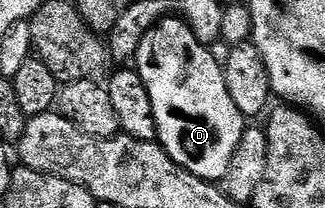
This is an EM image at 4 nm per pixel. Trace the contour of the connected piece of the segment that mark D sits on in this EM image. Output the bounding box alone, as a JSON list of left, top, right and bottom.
[136,19,244,182]

